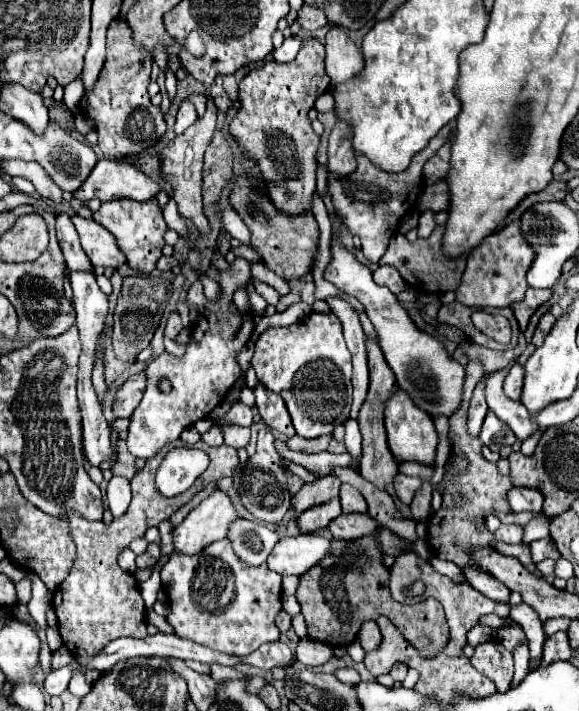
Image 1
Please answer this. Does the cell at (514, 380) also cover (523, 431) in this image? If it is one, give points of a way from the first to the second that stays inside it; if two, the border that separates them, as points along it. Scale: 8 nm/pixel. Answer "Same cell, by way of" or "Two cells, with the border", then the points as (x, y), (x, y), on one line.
Two cells, with the border (506, 371), (506, 377), (502, 384), (503, 391), (505, 392), (505, 395), (509, 397), (509, 399), (512, 399), (513, 401), (520, 400)

